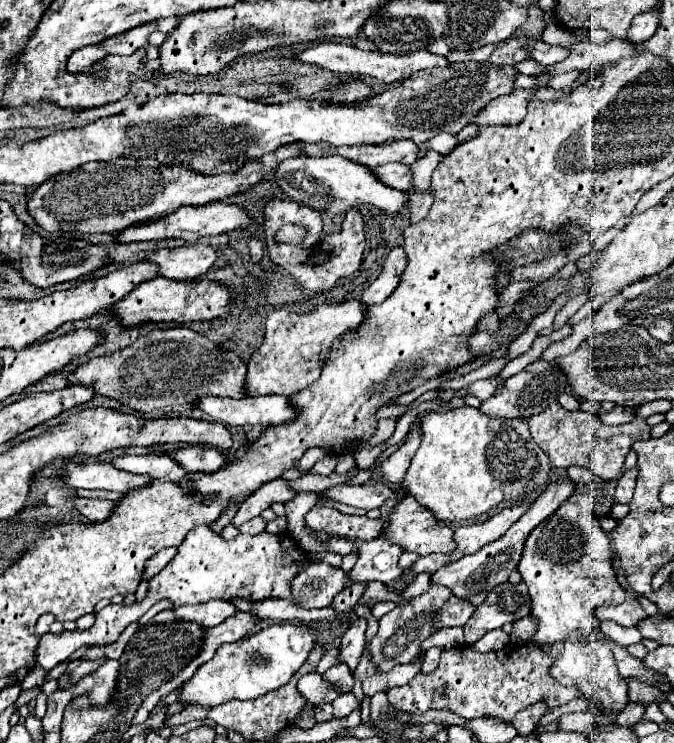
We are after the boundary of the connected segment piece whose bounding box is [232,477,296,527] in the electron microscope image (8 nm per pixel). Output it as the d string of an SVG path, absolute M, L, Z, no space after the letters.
M280 477L280 479L274 479L274 481L268 481L264 483L258 491L254 491L244 503L240 503L240 509L236 513L236 517L232 519L232 525L234 527L240 527L242 523L250 521L252 517L260 515L264 509L268 509L272 503L276 501L290 501L294 497L294 489L290 489L288 485L288 479Z

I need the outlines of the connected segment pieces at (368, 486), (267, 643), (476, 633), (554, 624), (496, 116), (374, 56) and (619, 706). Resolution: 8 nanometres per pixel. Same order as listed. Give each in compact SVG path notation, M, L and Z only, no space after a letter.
M364 483L364 485L334 485L322 493L324 499L346 503L352 507L362 507L366 511L382 507L382 503L394 497L396 491L386 483Z
M276 623L260 629L236 643L224 643L212 661L204 663L196 675L184 683L180 701L192 705L214 707L232 699L256 699L268 691L286 685L292 675L302 667L314 645L318 633L308 625Z
M502 583L488 593L484 603L476 607L474 615L464 625L464 641L466 645L472 645L488 631L502 627L506 621L514 623L526 615L530 615L530 597L526 585Z
M576 495L564 501L528 535L518 563L522 581L530 589L532 615L538 619L538 631L530 641L542 649L566 641L572 629L582 629L586 637L592 635L600 627L596 609L610 603L610 599L614 603L624 601L624 589L612 567L610 539L594 517L592 507L580 505Z
M514 89L510 95L496 97L474 117L472 123L474 125L516 125L526 115L526 105L532 99L532 95L534 95L534 89Z
M320 43L320 45L312 45L306 47L300 55L298 55L300 63L310 63L310 65L318 65L322 69L334 71L334 73L358 73L358 75L368 75L368 77L376 77L384 83L394 83L400 81L404 77L410 77L418 71L426 71L426 69L434 69L434 67L446 67L448 61L446 57L440 55L432 55L428 51L416 51L410 55L390 55L390 53L374 53L374 51L360 51L352 45L344 45L344 43Z
M590 641L586 647L582 647L580 643L564 643L564 649L560 653L560 657L556 659L554 667L552 667L552 677L556 681L560 681L566 687L580 687L584 691L584 699L596 699L600 701L602 707L610 707L616 713L620 713L626 703L628 703L628 687L624 677L620 677L614 655L610 651L612 641Z

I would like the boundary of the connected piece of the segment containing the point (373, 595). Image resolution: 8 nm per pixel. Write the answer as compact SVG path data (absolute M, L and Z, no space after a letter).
M370 581L368 587L366 587L366 593L364 593L362 599L360 599L360 603L366 603L366 605L372 607L372 605L376 605L376 603L380 603L380 601L392 601L392 603L396 603L396 605L406 605L406 603L410 603L410 599L406 599L406 597L400 595L400 591L388 587L388 585L380 583L380 581Z

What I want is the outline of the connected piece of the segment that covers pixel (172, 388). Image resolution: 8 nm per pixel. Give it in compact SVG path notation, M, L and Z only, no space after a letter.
M186 327L154 329L148 335L136 339L126 349L90 359L88 363L76 367L68 375L70 385L86 385L86 387L94 389L96 393L100 393L108 399L118 399L122 405L128 405L134 411L154 413L158 417L166 417L174 409L178 409L178 411L180 409L192 409L194 407L192 401L202 397L202 395L232 397L232 399L242 397L244 379L246 379L246 363L240 357L236 357L236 353L220 349L210 339L206 339L204 335L200 335L192 329L186 329Z

